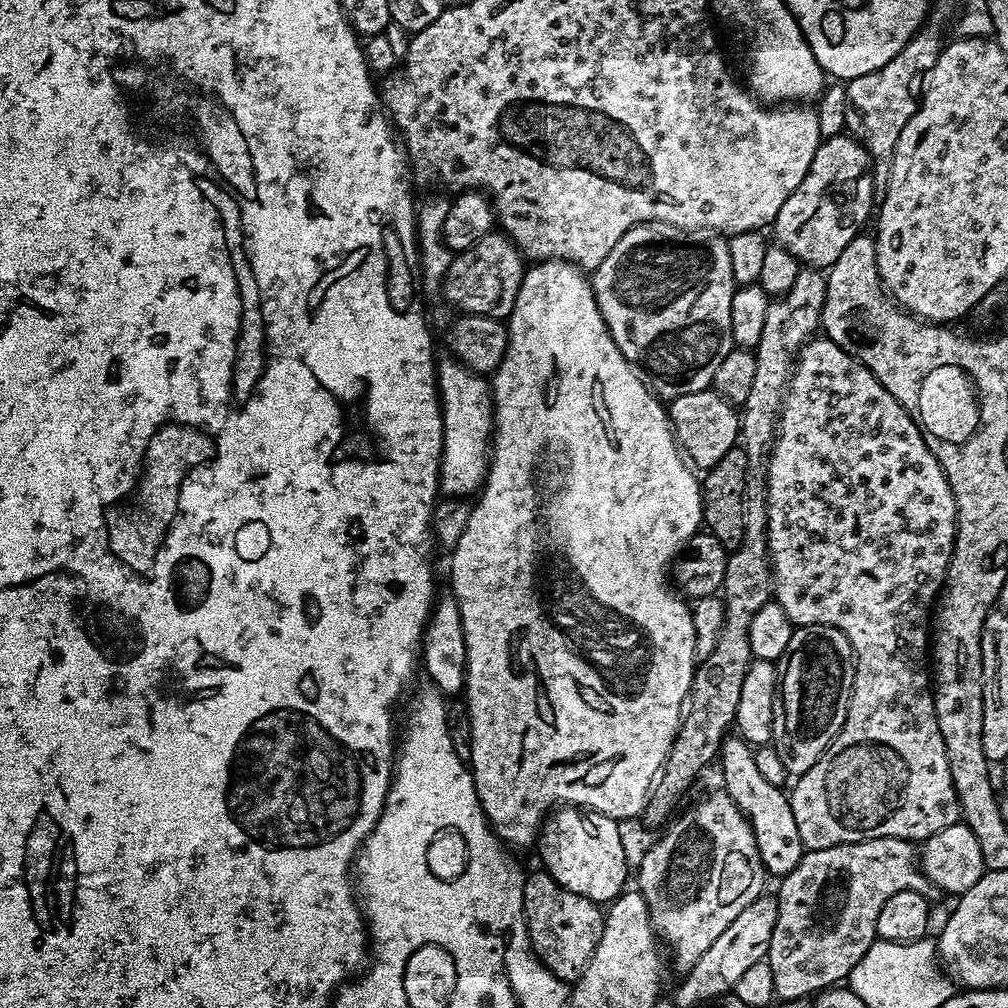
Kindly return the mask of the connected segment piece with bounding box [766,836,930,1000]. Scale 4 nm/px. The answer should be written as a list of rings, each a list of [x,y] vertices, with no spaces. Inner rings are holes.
[[[893,836],[805,851],[798,866],[794,866],[794,870],[790,870],[779,884],[778,918],[770,934],[770,950],[766,959],[770,970],[774,970],[774,986],[780,1000],[803,1000],[847,981],[854,966],[878,938],[877,920],[882,906],[886,906],[886,898],[902,890],[927,893],[930,888],[918,867],[918,852],[913,841]]]

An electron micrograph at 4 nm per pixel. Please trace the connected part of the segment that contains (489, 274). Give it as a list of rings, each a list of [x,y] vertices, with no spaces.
[[[493,230],[478,238],[478,242],[465,252],[453,255],[442,281],[442,289],[445,298],[457,308],[457,313],[507,321],[514,310],[514,302],[518,302],[518,290],[525,271],[526,260],[516,243],[503,231]]]

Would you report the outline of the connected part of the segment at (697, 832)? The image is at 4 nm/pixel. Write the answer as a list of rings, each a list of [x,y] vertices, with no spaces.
[[[723,790],[702,797],[659,836],[660,841],[640,860],[638,891],[648,904],[657,937],[666,942],[677,973],[683,974],[714,946],[718,934],[765,891],[766,873],[750,822]]]

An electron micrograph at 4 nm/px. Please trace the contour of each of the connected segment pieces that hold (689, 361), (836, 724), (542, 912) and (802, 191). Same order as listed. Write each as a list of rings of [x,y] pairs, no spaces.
[[[651,220],[650,222],[636,224],[630,230],[626,230],[626,234],[622,234],[622,238],[618,238],[618,243],[614,245],[614,250],[610,250],[610,254],[606,254],[606,258],[602,258],[602,262],[590,276],[592,293],[598,302],[598,310],[606,322],[608,332],[618,346],[618,350],[631,362],[632,367],[637,369],[640,375],[644,377],[645,384],[657,396],[668,402],[682,394],[694,394],[695,392],[712,388],[714,370],[718,370],[718,366],[722,366],[722,358],[726,358],[726,354],[730,354],[734,347],[732,327],[730,326],[730,302],[734,298],[738,285],[734,274],[730,270],[730,250],[728,249],[727,239],[719,232],[708,232],[706,236],[708,245],[704,245],[695,244],[688,236],[691,235],[685,234],[681,229],[661,220]]]
[[[805,624],[793,631],[790,646],[786,646],[778,661],[770,741],[789,777],[795,778],[810,770],[842,730],[848,705],[852,703],[855,677],[856,656],[842,630],[825,624]]]
[[[537,870],[537,872],[529,871],[524,877],[524,921],[528,927],[528,937],[532,943],[532,950],[536,956],[552,971],[559,980],[565,982],[575,982],[578,977],[584,973],[586,966],[590,962],[590,958],[594,954],[594,950],[598,950],[598,938],[602,938],[602,926],[604,925],[604,912],[601,905],[595,904],[590,898],[582,898],[582,894],[574,894],[570,890],[566,890],[558,881],[553,878],[549,872]]]
[[[851,135],[830,136],[821,139],[814,154],[814,162],[810,162],[810,170],[806,170],[806,178],[798,182],[798,190],[794,190],[794,194],[790,194],[786,202],[782,202],[782,210],[778,210],[774,221],[775,243],[790,250],[790,254],[799,260],[801,265],[812,270],[827,270],[834,262],[838,262],[842,250],[850,246],[852,239],[861,235],[863,228],[860,227],[867,222],[868,215],[870,220],[873,212],[874,187],[867,149]]]

